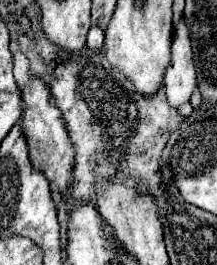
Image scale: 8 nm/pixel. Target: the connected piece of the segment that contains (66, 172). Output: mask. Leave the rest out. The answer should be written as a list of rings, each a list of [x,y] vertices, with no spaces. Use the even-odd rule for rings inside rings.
[[[32,78],[26,84],[26,88],[22,90],[22,98],[28,106],[24,116],[22,116],[22,120],[24,120],[22,128],[24,128],[24,134],[26,134],[28,146],[30,146],[30,158],[36,164],[36,168],[40,168],[40,172],[46,174],[46,178],[50,180],[52,190],[64,192],[64,190],[70,188],[70,174],[72,174],[76,152],[74,152],[74,146],[68,138],[68,132],[66,132],[66,126],[64,126],[64,120],[62,120],[62,112],[58,108],[50,106],[50,90],[38,78]]]

